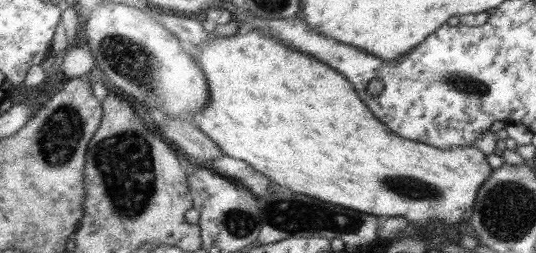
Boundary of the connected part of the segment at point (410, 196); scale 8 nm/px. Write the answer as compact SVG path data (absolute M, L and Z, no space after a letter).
M243 28L231 37L215 37L208 39L198 46L198 53L193 56L203 71L207 91L210 99L203 110L191 116L193 122L221 149L224 155L231 156L237 160L244 160L250 164L257 172L262 172L270 178L274 184L287 186L297 194L304 194L311 198L317 198L323 202L331 202L349 210L357 210L373 216L402 216L415 226L424 226L427 230L435 230L436 226L451 226L460 223L467 210L472 210L475 204L477 191L483 183L490 177L492 168L487 162L486 154L473 146L458 146L458 148L435 148L423 144L419 141L412 141L408 138L400 137L393 132L386 124L383 124L371 112L371 109L359 98L357 91L347 82L342 74L334 68L327 66L324 62L316 59L306 52L295 50L283 44L278 38L268 36L259 29Z

